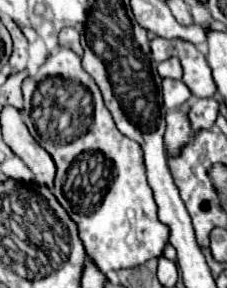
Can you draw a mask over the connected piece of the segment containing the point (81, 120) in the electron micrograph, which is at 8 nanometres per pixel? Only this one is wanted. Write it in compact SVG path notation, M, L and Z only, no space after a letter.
M58 48L40 66L38 74L30 76L22 84L22 93L24 108L21 112L27 118L26 125L32 136L38 140L38 144L54 158L58 168L54 194L58 196L60 204L66 208L72 222L78 226L78 236L84 242L84 248L88 256L96 262L96 266L102 272L110 272L110 270L140 266L150 258L160 258L162 248L168 242L168 228L156 216L156 204L150 186L146 182L146 170L142 164L142 150L138 148L138 144L126 140L126 136L118 132L94 78L82 68L80 58L68 48Z

